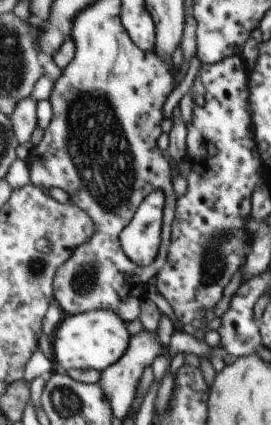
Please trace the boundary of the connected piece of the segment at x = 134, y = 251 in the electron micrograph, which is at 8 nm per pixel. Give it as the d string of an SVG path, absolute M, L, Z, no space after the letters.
M150 192L142 200L120 235L123 251L138 266L150 266L162 242L162 200L158 200L158 196L160 192Z

